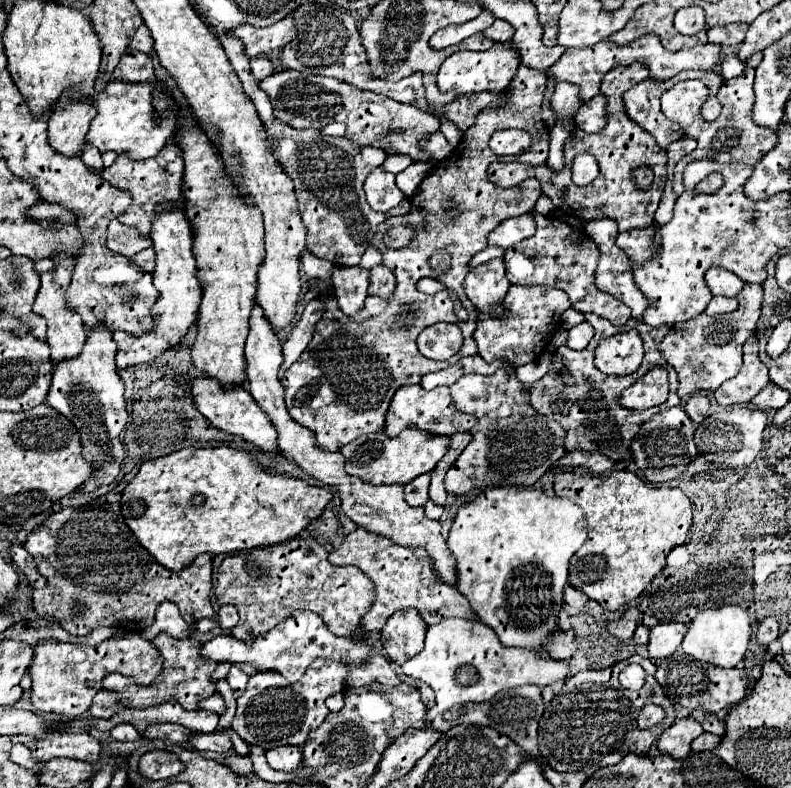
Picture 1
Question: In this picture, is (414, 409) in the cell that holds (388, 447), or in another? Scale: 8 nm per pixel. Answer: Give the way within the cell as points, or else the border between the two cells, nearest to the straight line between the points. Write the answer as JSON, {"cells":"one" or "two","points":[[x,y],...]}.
{"cells":"two","points":[[384,431],[391,438],[396,438],[407,428],[426,430],[431,434],[451,437]]}

